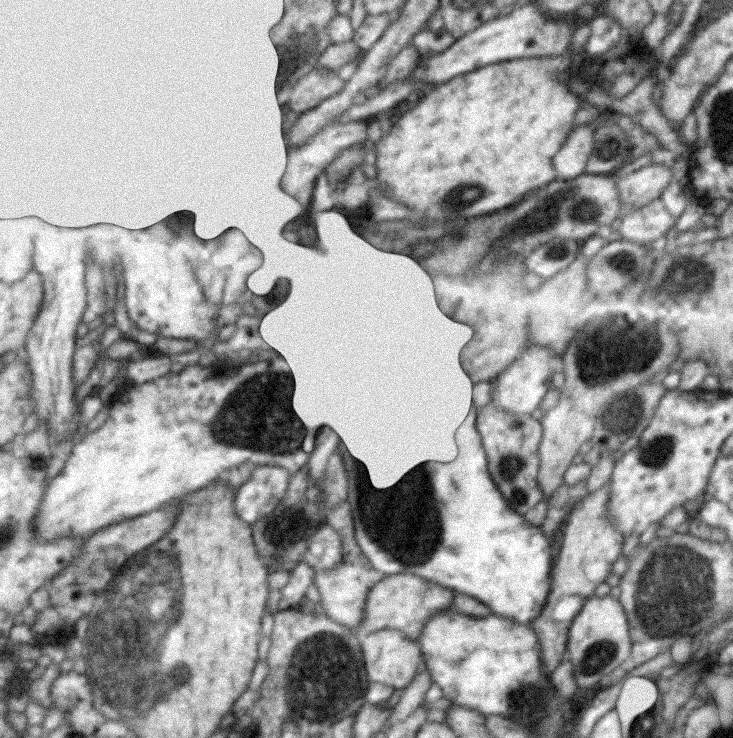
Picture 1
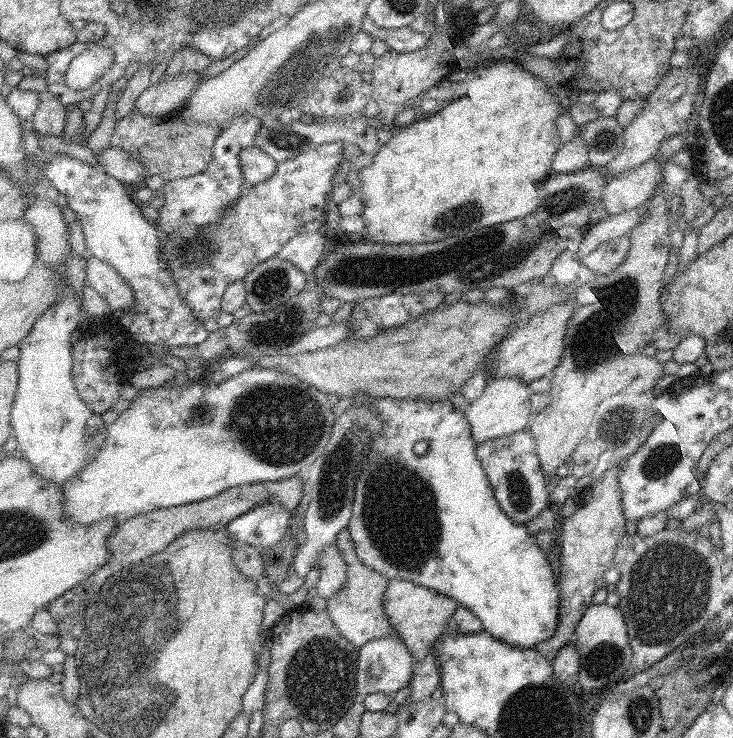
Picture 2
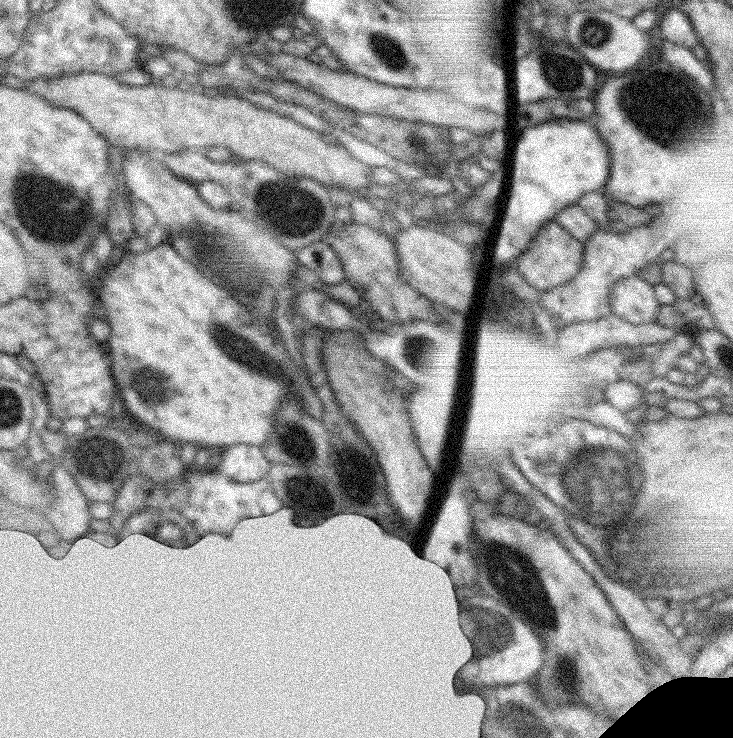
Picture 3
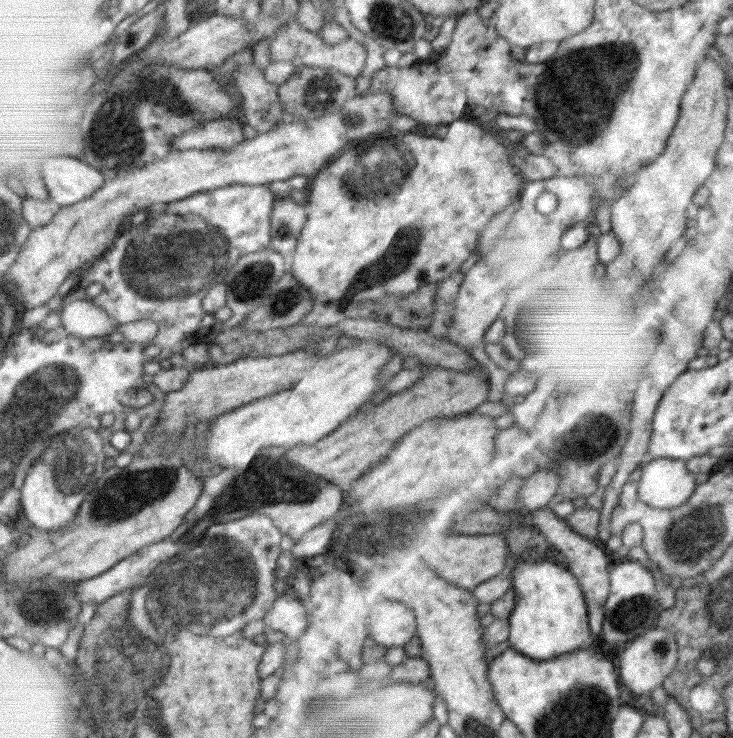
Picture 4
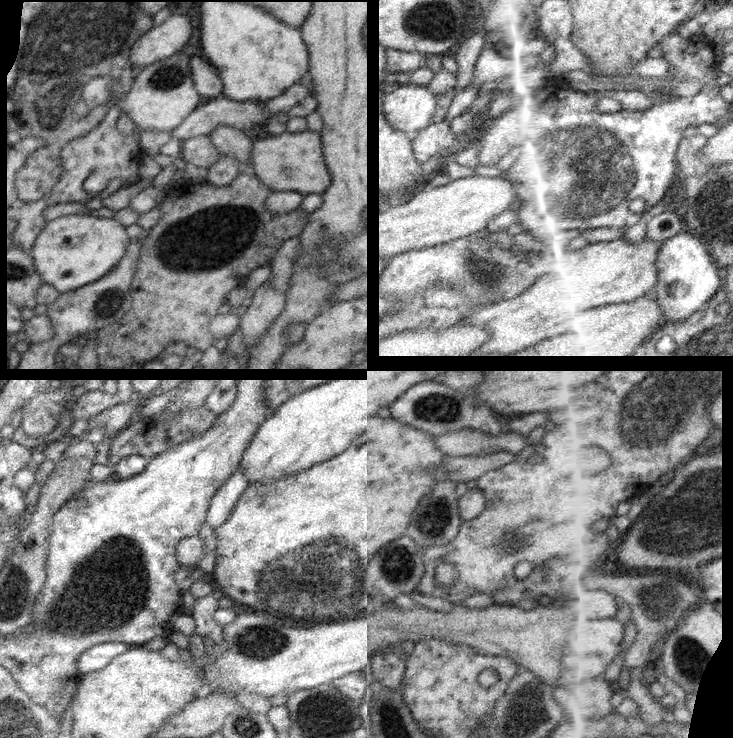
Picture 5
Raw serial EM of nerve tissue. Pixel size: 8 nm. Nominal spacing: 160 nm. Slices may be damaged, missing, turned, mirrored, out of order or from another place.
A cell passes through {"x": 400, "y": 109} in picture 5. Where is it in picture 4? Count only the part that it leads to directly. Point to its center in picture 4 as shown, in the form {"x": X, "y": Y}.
{"x": 392, "y": 624}

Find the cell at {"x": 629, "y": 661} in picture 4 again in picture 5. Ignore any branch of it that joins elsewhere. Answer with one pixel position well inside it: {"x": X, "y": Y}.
{"x": 165, "y": 39}

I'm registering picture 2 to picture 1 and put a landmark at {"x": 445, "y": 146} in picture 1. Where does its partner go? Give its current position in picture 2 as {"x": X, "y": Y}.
{"x": 459, "y": 157}

